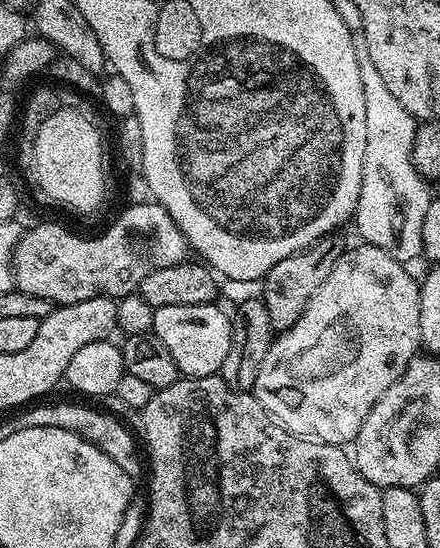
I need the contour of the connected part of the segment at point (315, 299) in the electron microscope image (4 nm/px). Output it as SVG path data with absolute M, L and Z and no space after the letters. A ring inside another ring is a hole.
M366 243L357 245L356 249L348 248L340 255L333 271L329 271L329 279L325 279L325 283L321 283L321 287L317 287L317 291L309 299L305 311L301 311L298 319L272 340L269 351L261 363L261 371L257 371L257 383L253 390L255 397L261 403L261 407L265 407L265 411L270 413L284 429L296 433L299 437L324 441L330 445L340 447L354 442L357 431L361 431L361 423L365 423L365 419L369 415L369 411L373 411L377 399L381 399L381 395L385 395L385 391L389 391L389 387L393 387L393 383L403 374L405 367L421 349L419 343L421 339L420 282L411 278L411 273L407 270L410 268L404 262L398 261L393 255L387 254L381 247Z

